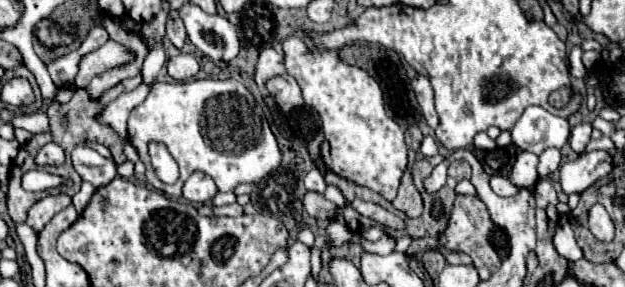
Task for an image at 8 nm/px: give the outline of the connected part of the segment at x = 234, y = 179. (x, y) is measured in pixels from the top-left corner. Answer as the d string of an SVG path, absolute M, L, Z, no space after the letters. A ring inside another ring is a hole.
M233 78L155 82L145 102L129 116L129 142L137 148L147 168L147 182L173 198L181 196L183 182L197 170L211 176L219 192L229 192L243 182L257 184L281 164L281 152L263 110L251 92ZM151 140L163 142L179 164L181 176L175 184L163 184L155 176L147 152Z

